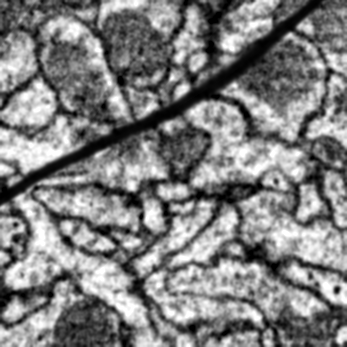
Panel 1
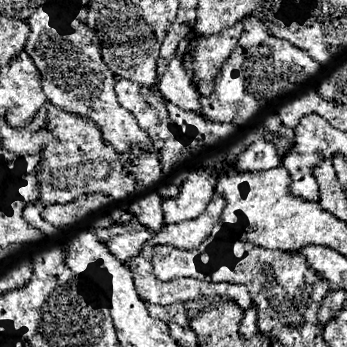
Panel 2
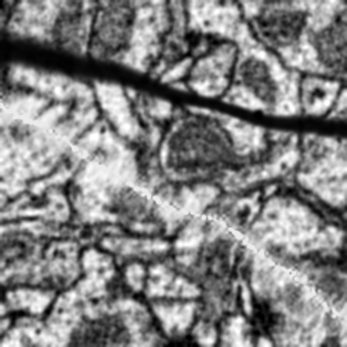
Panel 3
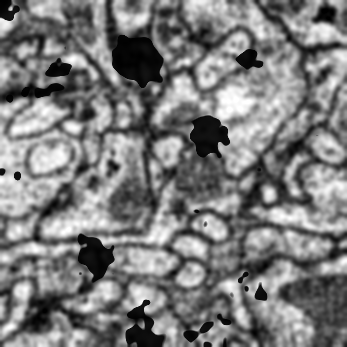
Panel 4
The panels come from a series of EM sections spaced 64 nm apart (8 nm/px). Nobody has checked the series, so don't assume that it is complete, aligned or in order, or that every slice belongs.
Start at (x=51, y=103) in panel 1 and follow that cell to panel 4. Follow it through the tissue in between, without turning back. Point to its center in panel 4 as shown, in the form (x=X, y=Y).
(x=52, y=47)

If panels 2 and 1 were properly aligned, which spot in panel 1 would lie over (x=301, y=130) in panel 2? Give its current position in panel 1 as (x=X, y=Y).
(x=315, y=153)

